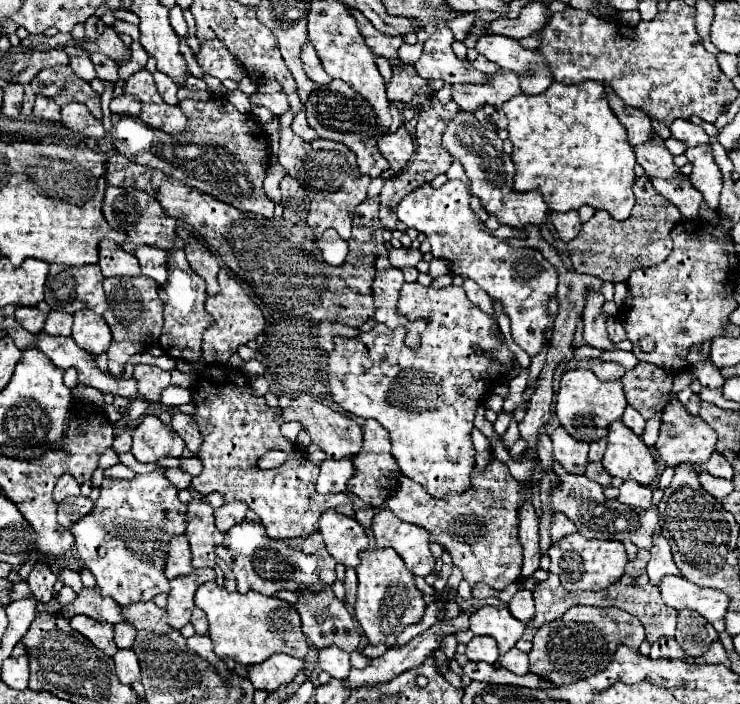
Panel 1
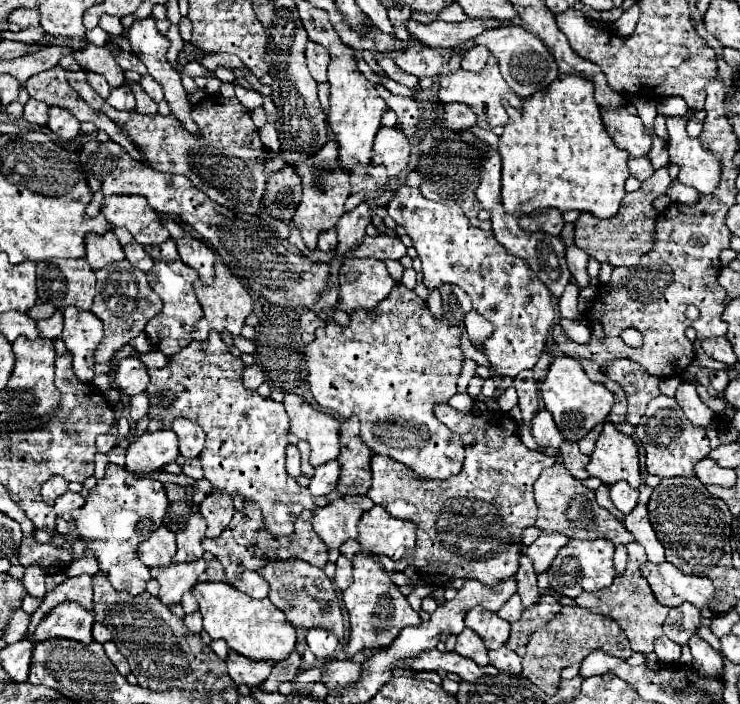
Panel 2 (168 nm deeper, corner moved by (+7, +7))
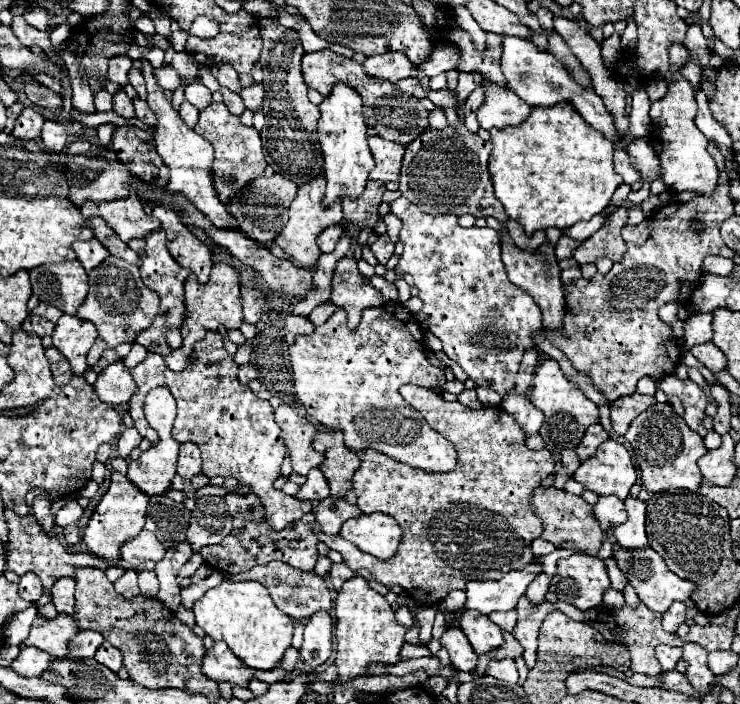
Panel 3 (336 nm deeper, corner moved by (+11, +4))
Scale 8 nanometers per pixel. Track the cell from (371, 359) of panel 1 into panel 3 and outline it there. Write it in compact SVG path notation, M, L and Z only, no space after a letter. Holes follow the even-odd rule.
M387 302L377 308L367 308L355 330L347 326L345 310L337 308L325 324L315 328L313 334L297 336L295 344L289 346L289 356L295 394L305 406L307 414L315 422L325 424L329 430L341 428L345 434L345 444L349 444L349 448L355 452L373 448L393 460L421 468L425 472L451 472L457 466L457 450L453 444L449 444L449 440L445 440L439 432L433 432L419 412L401 400L399 388L403 384L417 384L437 394L441 394L441 388L447 384L443 370L429 364L425 352L425 334L415 316L407 312L403 304Z

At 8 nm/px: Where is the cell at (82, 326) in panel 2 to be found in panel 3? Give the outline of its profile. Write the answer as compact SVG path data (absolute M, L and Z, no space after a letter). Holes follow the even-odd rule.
M63 314L55 324L53 346L69 360L71 370L77 376L83 376L87 370L87 352L97 338L97 330L87 320L81 320L71 314Z

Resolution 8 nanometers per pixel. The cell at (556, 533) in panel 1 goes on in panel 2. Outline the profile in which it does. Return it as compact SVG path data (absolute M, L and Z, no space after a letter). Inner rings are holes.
M541 533L541 537L533 543L533 545L529 545L527 549L525 549L525 553L527 553L527 557L531 559L531 563L533 563L533 569L535 569L535 573L539 575L539 573L545 573L549 567L551 567L551 563L553 563L553 559L557 557L557 553L559 553L559 549L563 547L563 545L567 545L569 543L569 539L567 537L561 537L561 535L543 535Z

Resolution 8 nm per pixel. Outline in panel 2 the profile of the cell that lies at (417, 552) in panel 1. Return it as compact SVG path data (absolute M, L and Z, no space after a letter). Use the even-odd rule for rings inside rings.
M375 505L361 517L357 525L357 541L365 551L399 561L409 549L413 549L415 529L417 527L411 521L395 519L383 507Z

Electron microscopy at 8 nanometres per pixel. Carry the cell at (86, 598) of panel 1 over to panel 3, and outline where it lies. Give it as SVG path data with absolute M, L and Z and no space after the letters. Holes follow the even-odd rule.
M61 578L53 584L53 604L57 612L71 614L75 612L75 580L73 578Z

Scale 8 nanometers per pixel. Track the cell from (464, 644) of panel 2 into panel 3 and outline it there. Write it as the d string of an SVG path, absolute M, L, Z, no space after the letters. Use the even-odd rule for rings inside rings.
M449 628L441 636L441 646L447 648L451 656L451 664L461 672L473 672L477 666L477 654L473 648L469 648L467 636L461 632L461 628Z

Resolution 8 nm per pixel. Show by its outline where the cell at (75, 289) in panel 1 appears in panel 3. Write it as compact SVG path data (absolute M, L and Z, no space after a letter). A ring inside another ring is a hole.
M79 260L43 264L41 268L29 270L29 274L33 294L65 314L75 314L89 292L89 276Z

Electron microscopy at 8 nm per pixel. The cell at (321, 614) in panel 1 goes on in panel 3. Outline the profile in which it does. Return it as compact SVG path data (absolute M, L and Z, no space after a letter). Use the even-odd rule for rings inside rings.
M279 560L251 568L249 572L231 575L228 580L233 582L257 580L257 582L261 582L269 590L269 596L273 598L275 606L297 622L307 620L309 616L313 616L313 612L331 612L333 610L331 592L323 578L319 578L315 572L301 572L297 568L289 568L289 564L279 562Z

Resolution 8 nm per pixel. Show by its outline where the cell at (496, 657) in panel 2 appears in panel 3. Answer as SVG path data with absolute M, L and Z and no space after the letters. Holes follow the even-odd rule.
M505 658L505 660L493 660L487 664L487 674L493 676L493 678L499 678L507 684L517 684L519 680L519 672L517 672L517 666L515 666L515 660L513 658Z

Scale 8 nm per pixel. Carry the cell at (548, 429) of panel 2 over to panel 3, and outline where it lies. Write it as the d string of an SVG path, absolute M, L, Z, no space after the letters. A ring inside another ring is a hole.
M513 390L513 392L507 392L507 394L503 396L501 408L517 420L517 424L521 426L521 430L523 430L523 434L525 434L527 438L533 436L533 434L537 434L537 432L541 430L543 416L541 416L541 412L529 402L527 396L519 396L519 394L515 394L515 390Z

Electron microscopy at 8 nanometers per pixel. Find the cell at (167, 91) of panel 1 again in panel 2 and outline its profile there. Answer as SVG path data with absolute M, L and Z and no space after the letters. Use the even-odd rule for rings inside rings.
M141 77L141 81L139 81L139 85L143 87L143 91L155 101L155 103L159 103L161 99L163 99L163 93L161 93L161 85L157 85L157 81L153 81L153 77Z

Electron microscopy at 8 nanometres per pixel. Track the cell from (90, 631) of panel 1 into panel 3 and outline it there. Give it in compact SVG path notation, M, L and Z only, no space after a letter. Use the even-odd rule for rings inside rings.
M37 614L29 638L23 642L23 646L35 646L55 658L65 658L65 652L69 652L69 640L77 636L77 632L79 628L73 624L73 616L57 614L49 620Z

